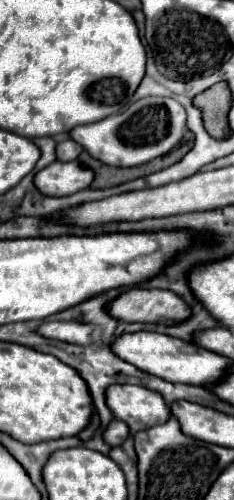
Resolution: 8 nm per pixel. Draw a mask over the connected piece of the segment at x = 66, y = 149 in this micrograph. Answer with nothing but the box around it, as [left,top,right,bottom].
[56,140,82,162]

